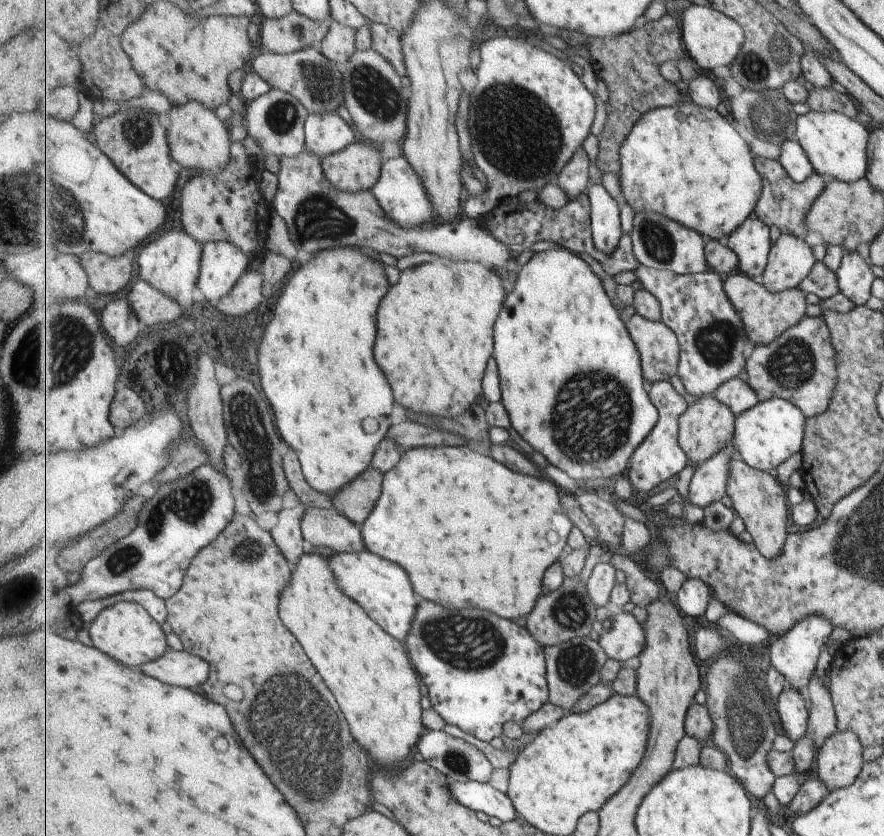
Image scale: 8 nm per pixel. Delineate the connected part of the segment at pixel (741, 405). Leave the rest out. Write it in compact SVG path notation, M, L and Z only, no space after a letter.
M733 378L721 384L714 395L719 402L727 404L737 417L760 403L757 392L748 381L743 382L741 378Z

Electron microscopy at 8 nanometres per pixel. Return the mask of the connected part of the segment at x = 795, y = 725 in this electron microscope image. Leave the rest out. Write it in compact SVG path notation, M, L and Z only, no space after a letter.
M793 686L785 687L776 708L785 735L793 743L799 742L809 726L809 712L802 692L795 690Z

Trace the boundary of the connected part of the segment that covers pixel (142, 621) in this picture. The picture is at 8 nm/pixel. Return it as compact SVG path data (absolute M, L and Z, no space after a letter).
M123 601L105 608L97 616L97 620L88 624L86 639L111 658L127 666L139 666L139 668L147 662L165 656L169 650L168 640L165 640L165 630L161 630L159 622L139 602Z

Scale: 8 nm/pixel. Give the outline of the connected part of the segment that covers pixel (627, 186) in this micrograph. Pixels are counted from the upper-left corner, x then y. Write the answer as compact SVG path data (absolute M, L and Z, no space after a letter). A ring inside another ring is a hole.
M695 101L676 104L667 108L654 108L643 116L643 120L639 120L635 124L635 128L631 130L631 136L628 136L622 144L620 149L620 161L621 161L621 192L622 196L629 203L629 206L636 210L636 212L650 210L664 214L669 218L687 226L687 228L693 228L697 230L701 236L707 236L708 239L720 240L725 242L733 232L742 227L742 224L749 219L749 216L756 210L759 199L761 199L763 192L763 177L759 174L757 166L755 166L755 158L753 156L753 150L749 148L749 144L743 140L743 136L737 132L737 128L723 116L719 114L717 110L709 110L709 108L703 108L699 106Z

